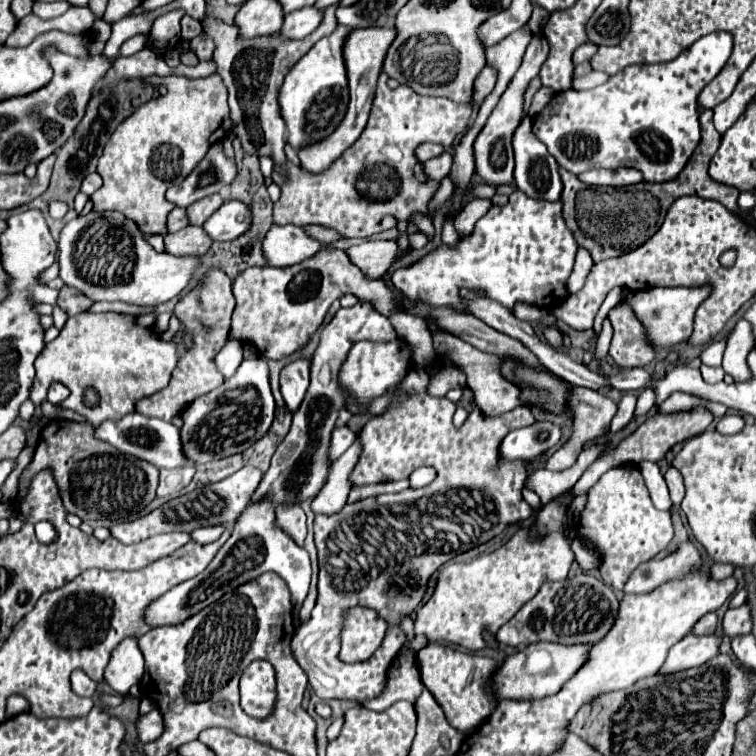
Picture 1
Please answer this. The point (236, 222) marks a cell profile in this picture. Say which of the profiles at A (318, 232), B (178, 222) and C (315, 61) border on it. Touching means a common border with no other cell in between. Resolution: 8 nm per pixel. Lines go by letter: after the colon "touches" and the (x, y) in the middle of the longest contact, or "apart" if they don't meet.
A: apart
B: apart
C: apart

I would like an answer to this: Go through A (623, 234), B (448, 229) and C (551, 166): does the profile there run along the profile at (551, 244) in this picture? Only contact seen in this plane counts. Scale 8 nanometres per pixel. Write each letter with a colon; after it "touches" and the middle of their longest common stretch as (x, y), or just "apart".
A: touches (566, 224)
B: touches (450, 246)
C: touches (537, 198)

